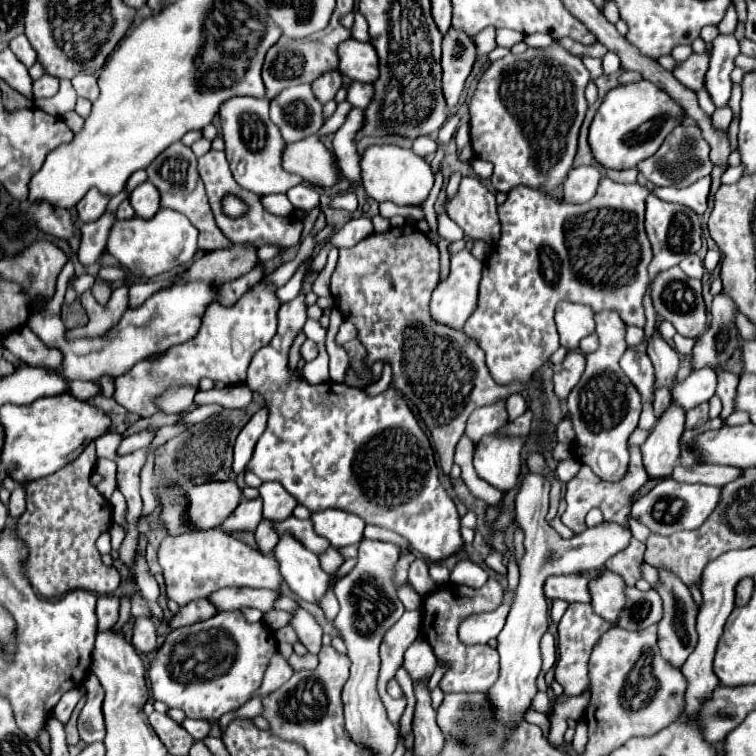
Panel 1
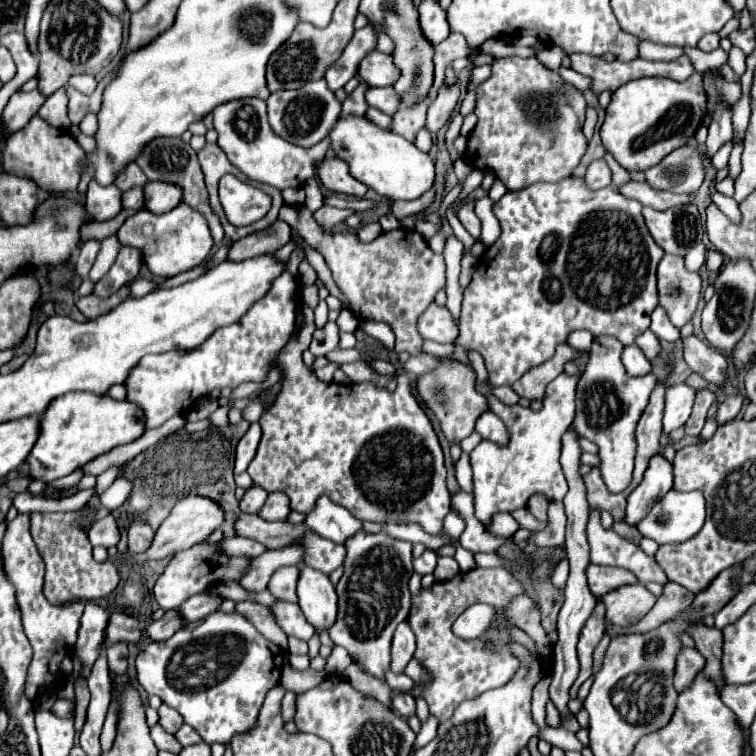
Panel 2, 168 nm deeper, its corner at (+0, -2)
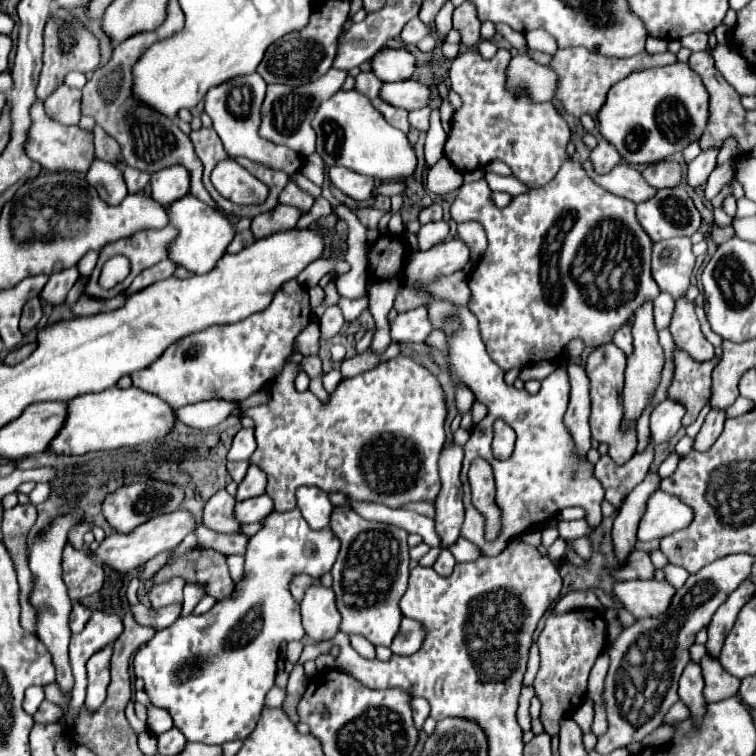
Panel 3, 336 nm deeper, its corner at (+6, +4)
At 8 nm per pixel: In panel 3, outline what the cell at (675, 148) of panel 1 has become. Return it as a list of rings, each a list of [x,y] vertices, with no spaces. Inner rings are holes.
[[[658,161],[642,171],[646,183],[654,189],[680,185],[680,165],[676,161]]]

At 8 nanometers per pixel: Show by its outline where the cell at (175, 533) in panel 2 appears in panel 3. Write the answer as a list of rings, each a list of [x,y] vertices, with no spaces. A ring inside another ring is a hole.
[[[180,509],[178,513],[168,513],[168,515],[162,515],[162,517],[154,517],[142,525],[138,525],[134,531],[130,533],[112,533],[112,535],[106,535],[106,539],[100,543],[100,547],[96,549],[96,559],[102,563],[102,565],[108,565],[110,569],[118,571],[118,573],[128,573],[136,567],[140,567],[142,563],[146,563],[148,559],[156,557],[158,553],[162,551],[168,551],[168,549],[174,549],[182,543],[182,539],[194,531],[194,519],[190,517],[190,513],[186,513],[184,509]]]

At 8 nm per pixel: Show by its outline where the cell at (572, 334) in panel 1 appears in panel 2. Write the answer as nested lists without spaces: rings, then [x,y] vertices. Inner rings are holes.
[[[578,329],[578,331],[572,331],[566,341],[568,341],[568,345],[574,347],[574,349],[590,349],[594,337],[592,337],[586,329]]]

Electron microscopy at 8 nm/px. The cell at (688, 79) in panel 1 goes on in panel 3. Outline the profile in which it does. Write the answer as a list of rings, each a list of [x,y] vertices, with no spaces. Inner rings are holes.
[[[558,49],[552,55],[550,67],[558,75],[556,99],[560,101],[562,109],[576,119],[580,119],[582,115],[590,115],[598,123],[598,111],[604,105],[606,93],[614,83],[622,81],[632,71],[640,71],[640,69],[648,69],[648,67],[664,67],[664,65],[672,65],[672,63],[676,63],[676,55],[670,51],[658,53],[658,55],[642,53],[642,55],[634,55],[630,59],[608,59],[608,57],[590,53],[586,49]]]

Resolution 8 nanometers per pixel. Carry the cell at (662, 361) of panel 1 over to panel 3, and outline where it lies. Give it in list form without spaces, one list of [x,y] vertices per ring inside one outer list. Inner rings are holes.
[[[654,443],[642,453],[634,455],[628,463],[616,465],[608,455],[600,457],[596,463],[596,477],[602,481],[606,489],[606,501],[610,501],[616,509],[622,505],[626,495],[644,481],[654,459]]]

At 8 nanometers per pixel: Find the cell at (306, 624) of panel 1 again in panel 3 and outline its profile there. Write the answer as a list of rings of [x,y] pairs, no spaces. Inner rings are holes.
[[[298,509],[286,513],[272,511],[262,519],[262,529],[248,541],[244,553],[244,577],[236,583],[234,593],[228,599],[216,601],[204,615],[178,617],[174,625],[158,631],[146,647],[142,645],[138,649],[134,655],[134,671],[144,679],[150,703],[170,713],[174,727],[184,733],[186,741],[222,745],[226,741],[246,739],[254,731],[264,707],[264,697],[274,687],[282,641],[300,641],[304,637],[298,603],[290,597],[290,581],[298,573],[322,577],[332,569],[338,549],[340,539],[330,527],[318,531],[310,529]]]

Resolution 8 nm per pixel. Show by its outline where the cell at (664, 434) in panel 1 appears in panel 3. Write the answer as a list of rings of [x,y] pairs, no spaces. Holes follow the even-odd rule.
[[[648,473],[648,477],[626,497],[622,503],[614,527],[612,527],[612,541],[614,541],[614,553],[620,565],[630,557],[636,545],[636,529],[640,523],[640,517],[644,513],[648,497],[660,487],[660,477],[656,473]]]

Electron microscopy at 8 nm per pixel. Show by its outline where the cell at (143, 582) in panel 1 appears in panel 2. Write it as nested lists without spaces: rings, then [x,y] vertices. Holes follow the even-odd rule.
[[[134,523],[128,529],[128,549],[132,555],[140,555],[144,553],[144,545],[152,543],[154,539],[154,531],[150,529],[150,525],[146,523]]]

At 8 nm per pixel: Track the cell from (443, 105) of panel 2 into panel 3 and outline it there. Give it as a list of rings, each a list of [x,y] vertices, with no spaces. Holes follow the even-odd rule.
[[[424,107],[424,109],[418,109],[418,111],[410,111],[410,125],[414,129],[418,129],[420,133],[428,131],[428,127],[430,127],[430,107]]]

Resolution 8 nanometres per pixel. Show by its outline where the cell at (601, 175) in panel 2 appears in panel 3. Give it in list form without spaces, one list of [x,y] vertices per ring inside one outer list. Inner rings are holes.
[[[602,139],[596,149],[592,149],[590,161],[594,163],[594,169],[598,173],[608,173],[612,167],[616,167],[620,163],[620,155],[618,149],[614,145],[610,145],[606,139]]]

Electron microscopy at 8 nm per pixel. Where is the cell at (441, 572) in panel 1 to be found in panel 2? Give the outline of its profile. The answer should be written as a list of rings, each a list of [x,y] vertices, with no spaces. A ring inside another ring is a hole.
[[[438,557],[438,565],[434,569],[434,577],[436,581],[448,581],[454,575],[458,575],[458,563],[454,561],[454,557]]]

